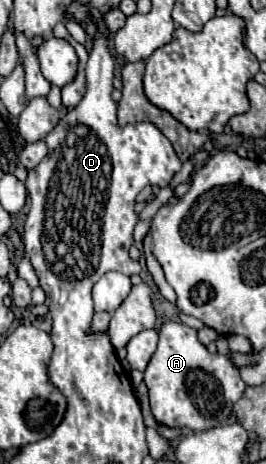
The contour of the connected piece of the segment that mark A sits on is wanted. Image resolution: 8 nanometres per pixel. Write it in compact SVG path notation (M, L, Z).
M169 321L159 329L159 345L145 369L151 411L161 425L181 427L187 431L207 431L227 423L233 403L245 393L239 371L225 359L209 353L199 343L197 331Z

